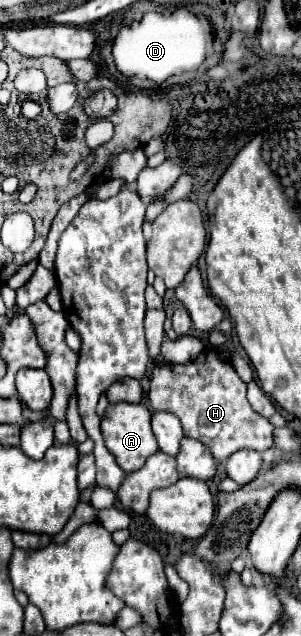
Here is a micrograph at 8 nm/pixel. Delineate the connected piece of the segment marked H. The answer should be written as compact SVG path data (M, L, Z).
M204 351L196 361L186 365L162 365L152 371L152 385L150 385L150 406L154 411L172 411L184 429L184 435L190 439L202 441L216 461L226 461L238 449L254 449L266 451L272 447L272 423L258 415L250 403L246 401L246 383L236 375L230 363L218 359L214 351Z

